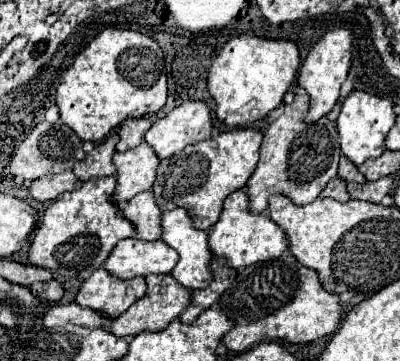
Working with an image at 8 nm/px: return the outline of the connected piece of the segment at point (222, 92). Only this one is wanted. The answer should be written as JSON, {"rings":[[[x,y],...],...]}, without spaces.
{"rings":[[[249,34],[229,40],[221,48],[219,60],[213,60],[207,76],[207,90],[215,100],[215,118],[229,128],[251,126],[283,102],[283,94],[295,80],[295,74],[297,46],[293,42],[267,40]]]}

